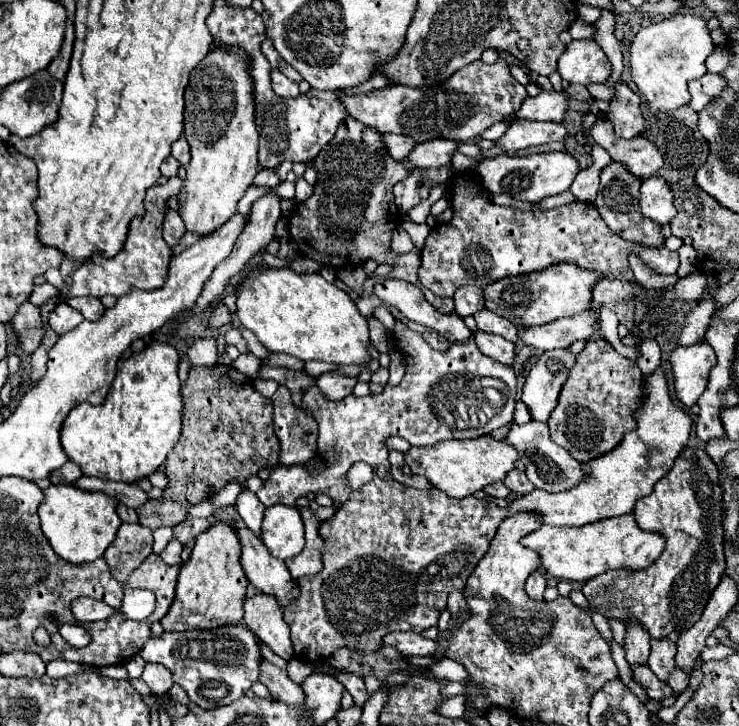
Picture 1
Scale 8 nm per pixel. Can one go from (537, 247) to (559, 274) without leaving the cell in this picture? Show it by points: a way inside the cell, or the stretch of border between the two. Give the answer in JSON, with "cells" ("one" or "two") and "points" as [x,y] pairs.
{"cells":"two","points":[[495,282],[504,277],[524,276],[544,271],[544,269],[549,269],[557,264],[572,264],[577,266],[577,268],[587,269],[602,279]]}

